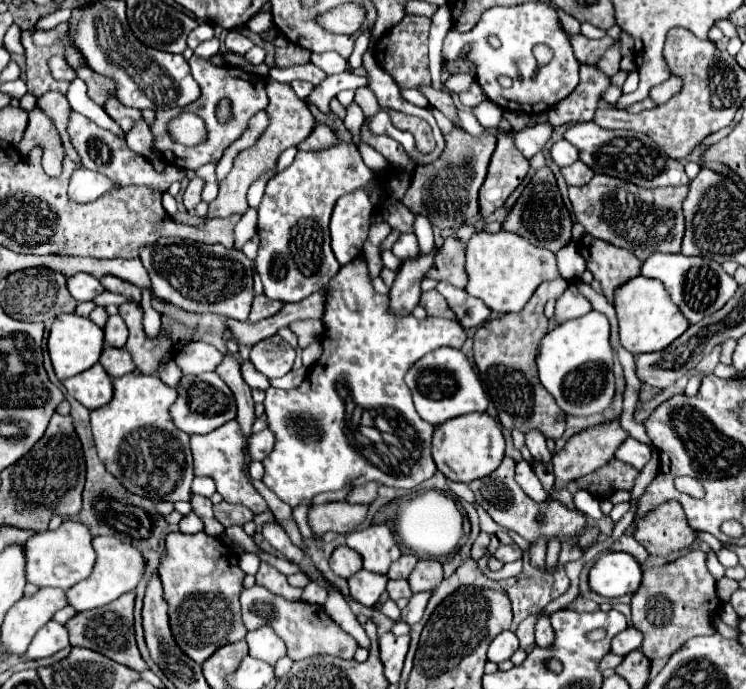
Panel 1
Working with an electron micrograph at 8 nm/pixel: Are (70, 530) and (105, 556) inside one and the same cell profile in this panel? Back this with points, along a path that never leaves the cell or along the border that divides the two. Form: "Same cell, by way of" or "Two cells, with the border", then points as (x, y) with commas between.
Two cells, with the border (65, 592), (70, 587), (76, 585), (76, 583), (90, 576), (96, 562), (96, 552), (94, 551), (93, 544), (91, 544), (93, 536)

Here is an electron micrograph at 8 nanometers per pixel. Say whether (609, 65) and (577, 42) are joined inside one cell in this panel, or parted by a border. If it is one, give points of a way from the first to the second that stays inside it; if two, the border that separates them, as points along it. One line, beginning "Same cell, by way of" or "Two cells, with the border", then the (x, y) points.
Two cells, with the border (596, 66), (597, 63), (602, 59), (604, 53), (606, 53), (607, 49), (610, 49), (610, 47), (612, 47), (617, 41)

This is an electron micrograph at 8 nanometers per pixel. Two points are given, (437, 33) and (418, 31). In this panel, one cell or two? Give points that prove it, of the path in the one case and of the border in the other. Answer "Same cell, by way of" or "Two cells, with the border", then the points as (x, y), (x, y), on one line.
Two cells, with the border (430, 18), (431, 27), (428, 36), (428, 60), (432, 81), (431, 86)

